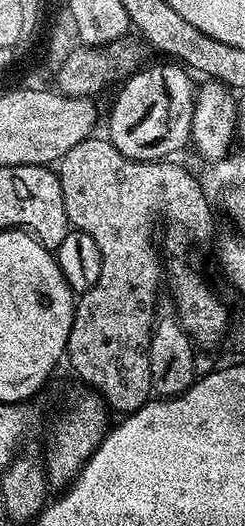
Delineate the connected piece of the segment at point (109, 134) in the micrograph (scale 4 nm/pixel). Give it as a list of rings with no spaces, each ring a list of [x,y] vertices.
[[[161,61],[144,65],[118,88],[119,96],[107,119],[106,138],[122,155],[133,161],[157,163],[170,160],[191,142],[191,122],[195,108],[197,83],[190,79],[188,68],[174,62]]]

